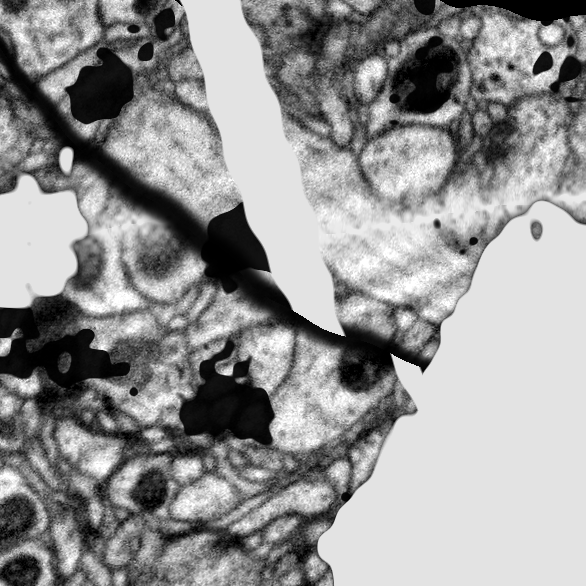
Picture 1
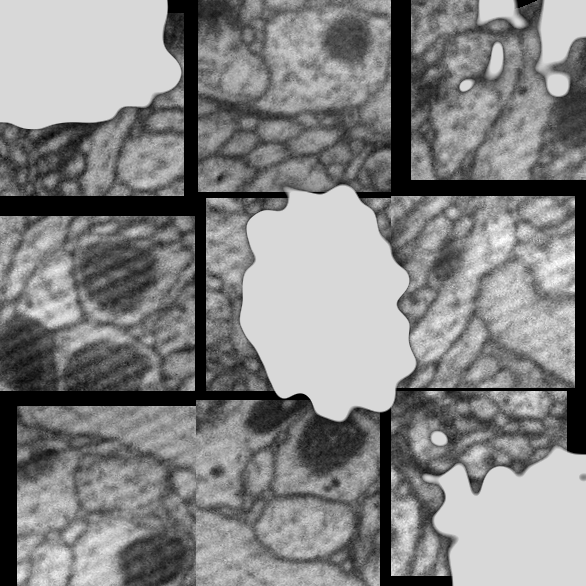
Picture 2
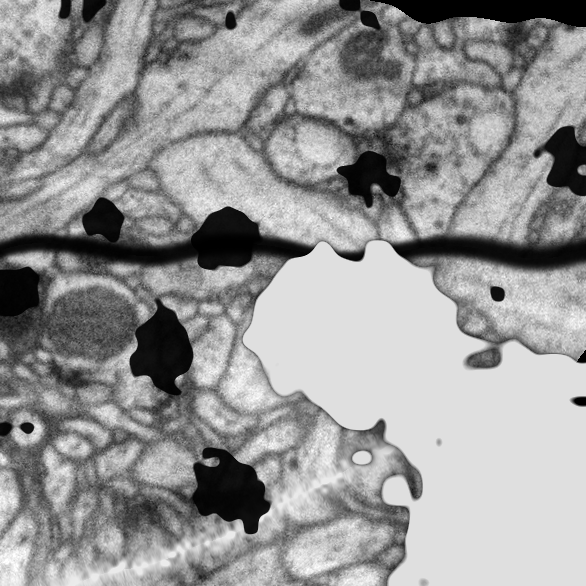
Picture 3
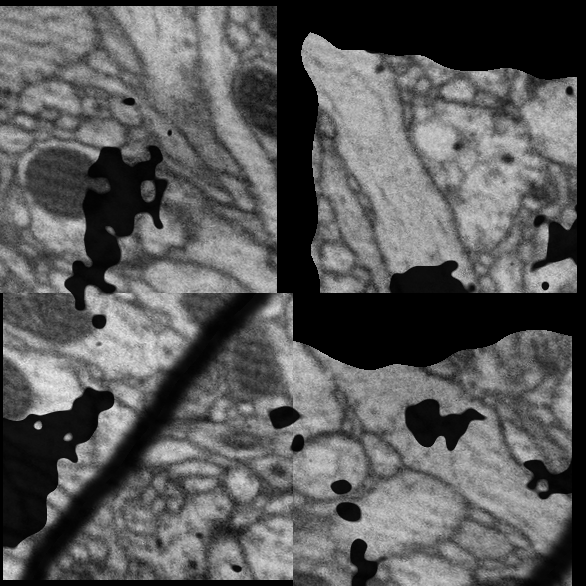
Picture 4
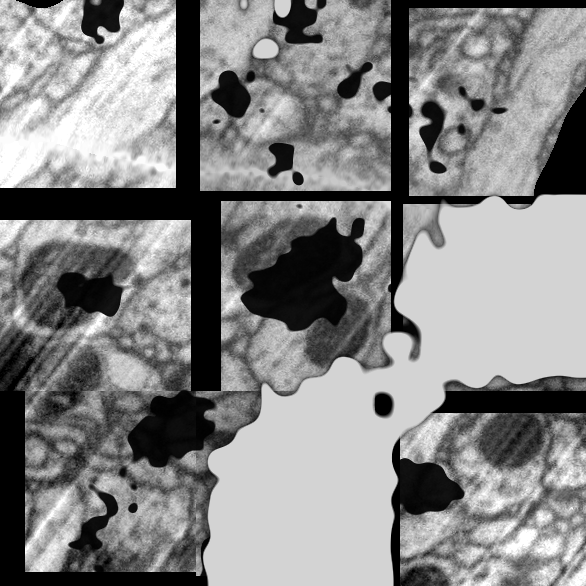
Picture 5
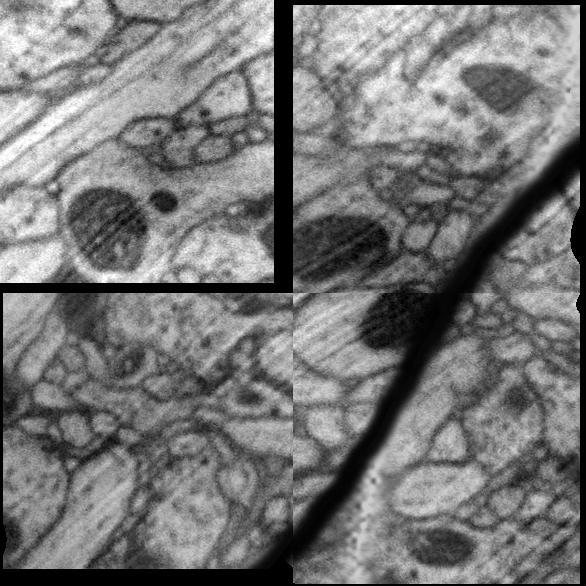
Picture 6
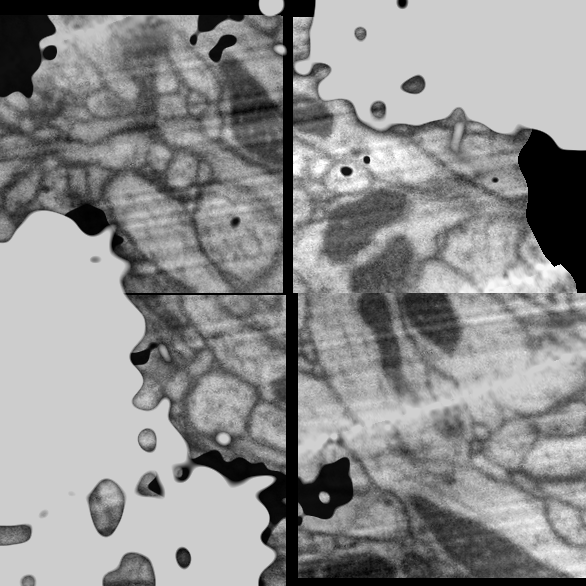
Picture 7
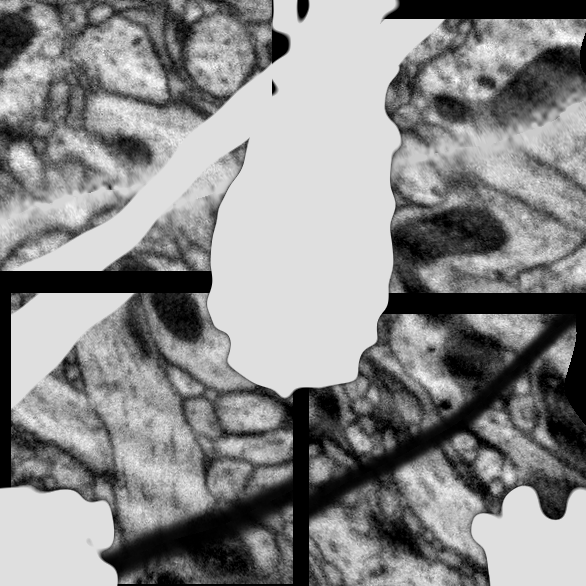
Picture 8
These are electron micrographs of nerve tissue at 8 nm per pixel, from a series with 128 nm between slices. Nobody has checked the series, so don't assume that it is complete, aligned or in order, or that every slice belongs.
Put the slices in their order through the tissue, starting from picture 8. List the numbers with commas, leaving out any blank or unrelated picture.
8, 7, 6, 5, 4, 3, 2, 1

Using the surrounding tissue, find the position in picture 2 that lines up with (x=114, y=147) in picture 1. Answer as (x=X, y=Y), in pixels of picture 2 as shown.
(x=453, y=290)

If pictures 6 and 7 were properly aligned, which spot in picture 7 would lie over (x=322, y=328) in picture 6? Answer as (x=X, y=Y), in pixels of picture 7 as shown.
(x=507, y=344)

